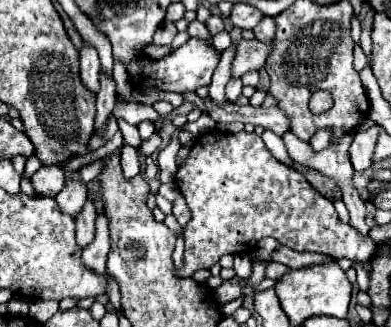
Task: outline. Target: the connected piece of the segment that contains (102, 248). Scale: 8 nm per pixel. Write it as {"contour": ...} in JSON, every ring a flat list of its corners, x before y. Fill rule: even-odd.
{"contour":[[104,212,98,214,96,218,96,234,94,240,84,248,82,252,82,262,94,270,94,272,104,272,106,270,106,256,110,250,110,230,108,230,108,216]]}

